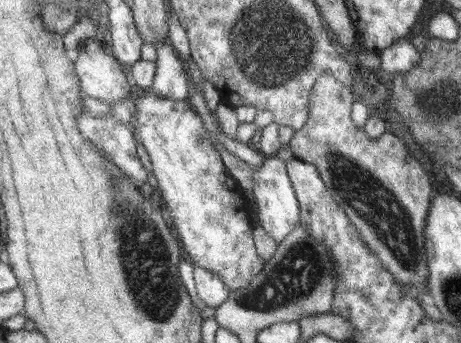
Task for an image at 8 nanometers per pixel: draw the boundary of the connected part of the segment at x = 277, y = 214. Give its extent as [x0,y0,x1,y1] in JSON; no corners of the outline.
[252,156,301,244]

